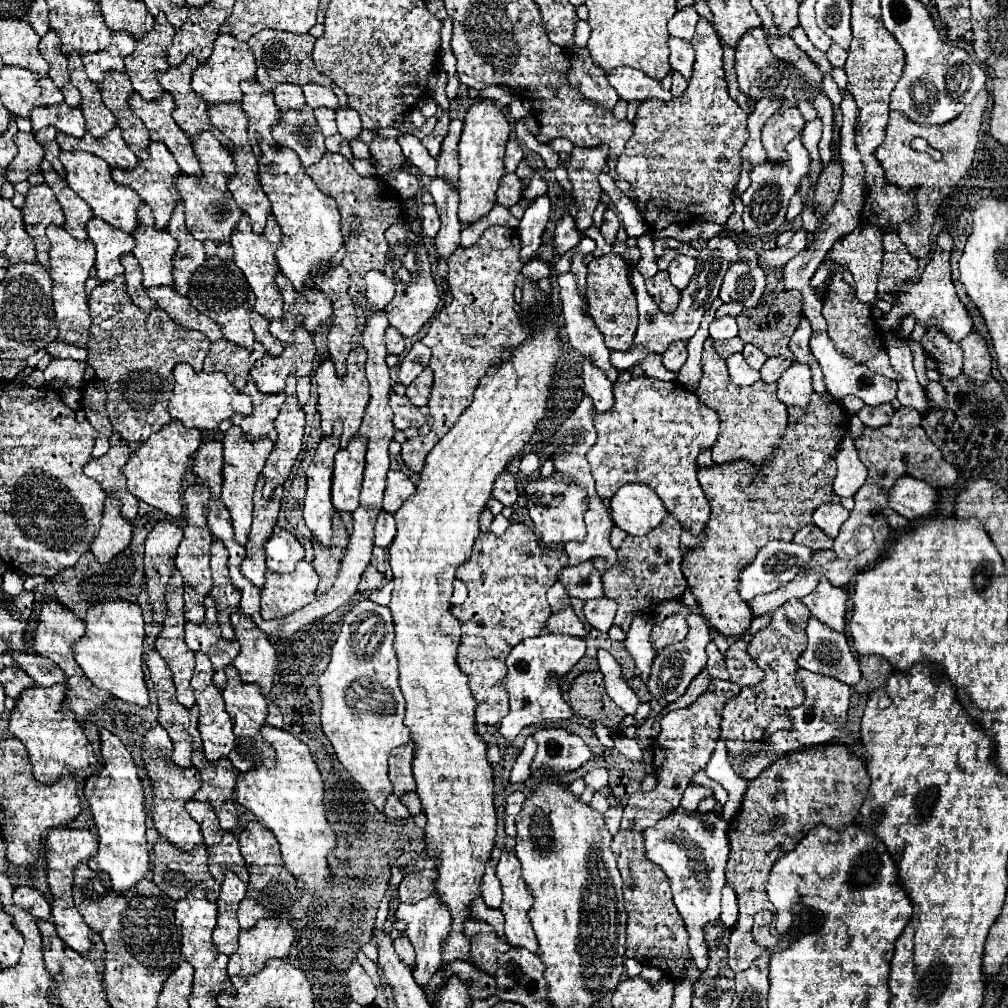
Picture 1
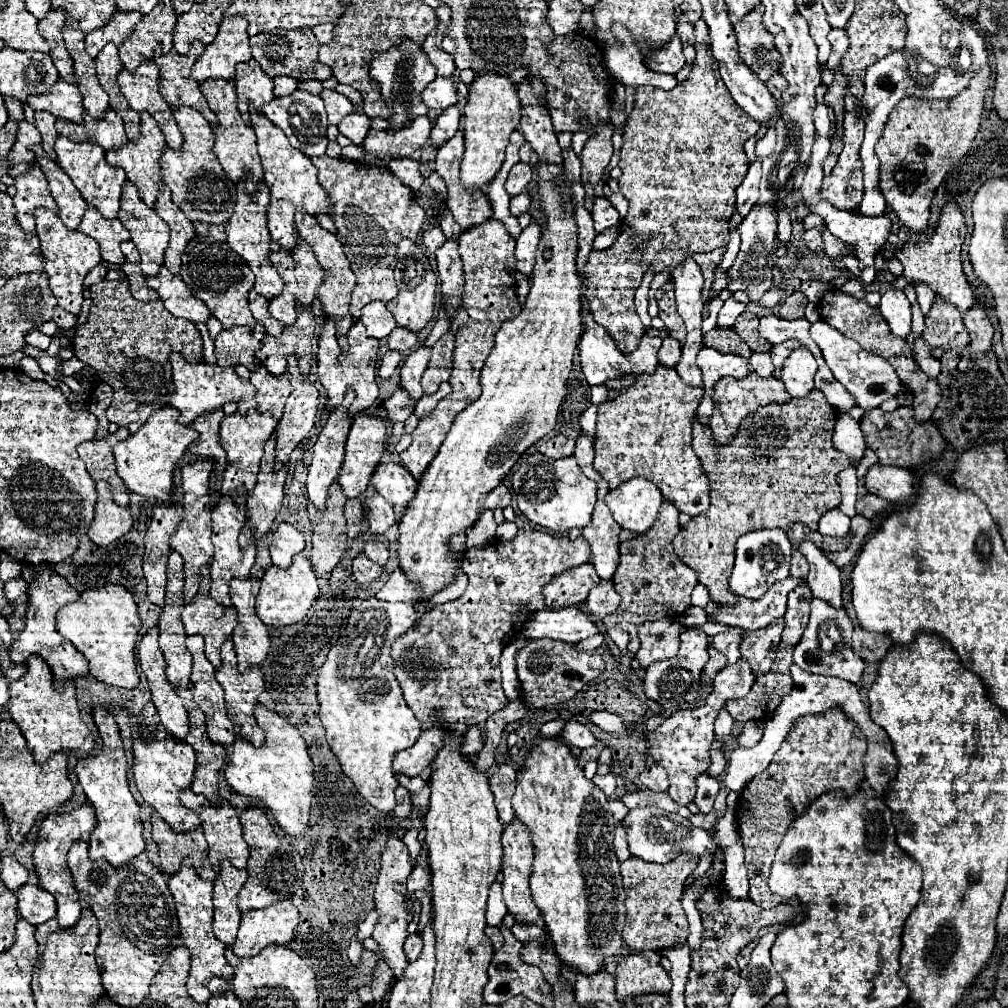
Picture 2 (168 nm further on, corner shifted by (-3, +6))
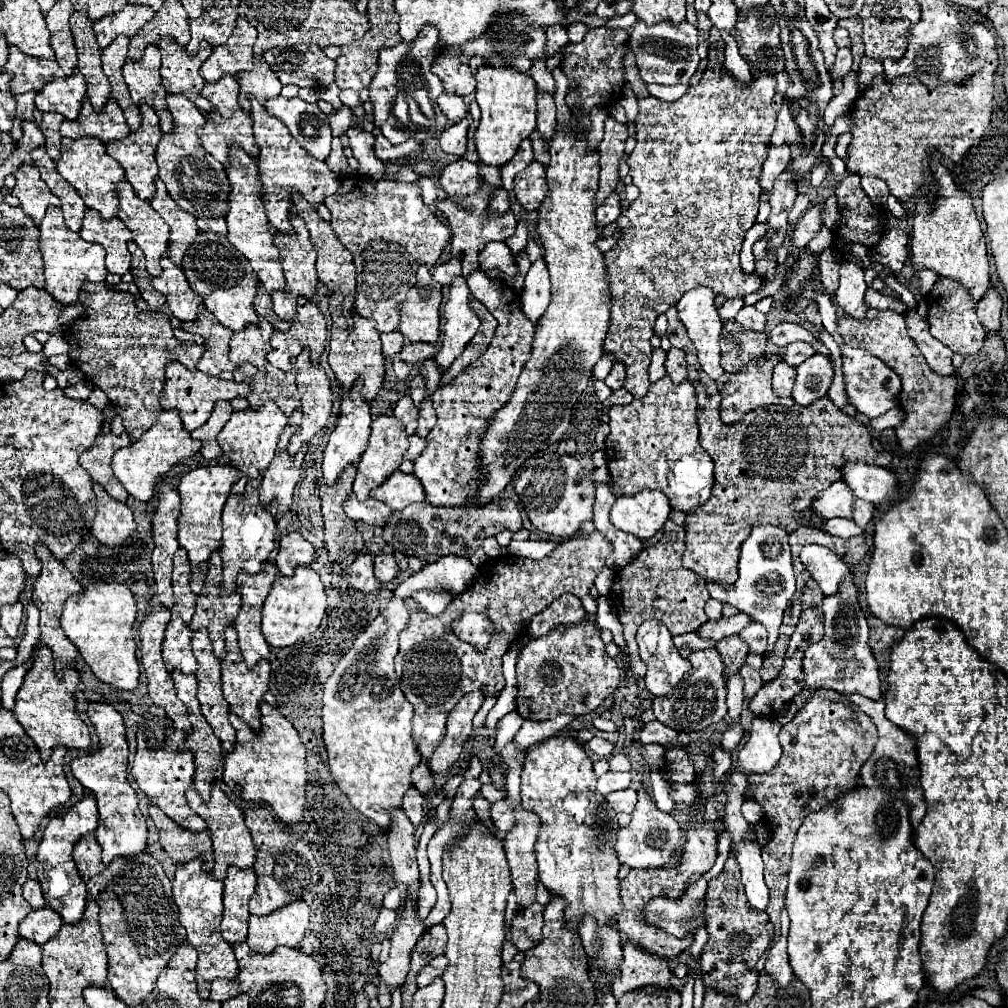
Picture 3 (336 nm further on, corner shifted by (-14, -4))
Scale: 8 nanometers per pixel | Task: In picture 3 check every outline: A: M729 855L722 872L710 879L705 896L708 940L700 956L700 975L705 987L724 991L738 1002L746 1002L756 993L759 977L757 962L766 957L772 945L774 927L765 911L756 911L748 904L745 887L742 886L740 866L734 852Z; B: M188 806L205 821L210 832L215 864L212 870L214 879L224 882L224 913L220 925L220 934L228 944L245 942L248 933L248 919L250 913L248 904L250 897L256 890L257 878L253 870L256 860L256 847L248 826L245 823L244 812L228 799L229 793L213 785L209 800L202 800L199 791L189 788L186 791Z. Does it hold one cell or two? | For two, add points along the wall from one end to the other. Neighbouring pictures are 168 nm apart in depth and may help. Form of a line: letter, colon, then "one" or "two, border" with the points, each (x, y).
A: one
B: two, border (252, 868), (241, 868), (232, 865), (226, 871), (223, 880)

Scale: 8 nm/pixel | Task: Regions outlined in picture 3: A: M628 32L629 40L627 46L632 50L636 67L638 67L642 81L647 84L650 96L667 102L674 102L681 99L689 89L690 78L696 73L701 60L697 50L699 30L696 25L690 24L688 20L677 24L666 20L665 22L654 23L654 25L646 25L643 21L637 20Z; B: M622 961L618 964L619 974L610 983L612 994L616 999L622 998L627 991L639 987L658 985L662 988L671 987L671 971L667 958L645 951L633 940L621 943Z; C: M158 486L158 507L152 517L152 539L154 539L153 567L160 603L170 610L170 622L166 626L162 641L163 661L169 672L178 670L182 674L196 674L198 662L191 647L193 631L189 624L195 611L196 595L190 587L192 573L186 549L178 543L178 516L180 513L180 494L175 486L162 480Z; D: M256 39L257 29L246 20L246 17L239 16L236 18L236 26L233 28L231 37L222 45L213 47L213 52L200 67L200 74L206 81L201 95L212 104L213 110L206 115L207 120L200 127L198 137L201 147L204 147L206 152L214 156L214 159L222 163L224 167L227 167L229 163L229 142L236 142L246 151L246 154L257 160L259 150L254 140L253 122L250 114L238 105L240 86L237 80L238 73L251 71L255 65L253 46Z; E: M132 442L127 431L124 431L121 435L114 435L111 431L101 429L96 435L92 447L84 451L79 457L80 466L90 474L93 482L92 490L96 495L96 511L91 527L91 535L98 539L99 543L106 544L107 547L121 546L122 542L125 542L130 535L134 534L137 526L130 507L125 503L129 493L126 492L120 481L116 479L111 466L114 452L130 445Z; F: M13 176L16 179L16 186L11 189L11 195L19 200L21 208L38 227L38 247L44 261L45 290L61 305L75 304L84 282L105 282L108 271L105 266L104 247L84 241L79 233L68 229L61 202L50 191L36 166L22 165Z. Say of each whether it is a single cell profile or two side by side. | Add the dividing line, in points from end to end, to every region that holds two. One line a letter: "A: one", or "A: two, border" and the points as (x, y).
A: two, border (647, 84), (668, 84), (688, 84)
B: one
C: two, border (179, 547), (171, 556), (172, 570), (170, 582), (174, 601), (170, 609)
D: two, border (236, 76), (227, 73), (223, 74), (216, 81), (206, 82)
E: two, border (93, 482), (97, 482), (112, 497), (124, 502)
F: two, border (60, 206), (51, 205), (37, 225)

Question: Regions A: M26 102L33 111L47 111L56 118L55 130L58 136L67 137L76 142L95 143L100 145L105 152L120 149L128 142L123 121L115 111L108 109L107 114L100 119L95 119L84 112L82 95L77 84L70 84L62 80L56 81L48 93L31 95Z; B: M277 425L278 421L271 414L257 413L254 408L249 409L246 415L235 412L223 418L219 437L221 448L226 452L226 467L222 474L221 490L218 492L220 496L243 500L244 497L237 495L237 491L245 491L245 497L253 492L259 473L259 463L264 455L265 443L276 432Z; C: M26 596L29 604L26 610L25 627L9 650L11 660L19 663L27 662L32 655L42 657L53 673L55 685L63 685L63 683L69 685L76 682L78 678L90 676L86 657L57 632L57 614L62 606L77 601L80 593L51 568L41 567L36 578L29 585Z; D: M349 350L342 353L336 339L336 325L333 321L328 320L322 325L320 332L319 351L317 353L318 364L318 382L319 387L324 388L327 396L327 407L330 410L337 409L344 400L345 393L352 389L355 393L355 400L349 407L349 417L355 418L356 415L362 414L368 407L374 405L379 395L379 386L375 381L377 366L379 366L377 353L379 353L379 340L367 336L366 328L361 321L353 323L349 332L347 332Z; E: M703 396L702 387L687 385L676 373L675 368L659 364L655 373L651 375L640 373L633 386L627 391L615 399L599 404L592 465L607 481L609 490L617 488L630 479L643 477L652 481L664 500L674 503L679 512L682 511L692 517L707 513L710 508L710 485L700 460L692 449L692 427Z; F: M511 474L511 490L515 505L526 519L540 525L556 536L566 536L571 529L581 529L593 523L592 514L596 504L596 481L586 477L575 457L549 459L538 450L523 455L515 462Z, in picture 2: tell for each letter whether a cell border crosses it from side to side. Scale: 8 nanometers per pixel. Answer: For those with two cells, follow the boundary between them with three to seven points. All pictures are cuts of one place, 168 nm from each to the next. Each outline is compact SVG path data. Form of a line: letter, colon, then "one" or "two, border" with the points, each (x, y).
A: two, border (84, 112), (82, 120), (78, 123), (63, 118), (56, 118)
B: one
C: one
D: one
E: one
F: one

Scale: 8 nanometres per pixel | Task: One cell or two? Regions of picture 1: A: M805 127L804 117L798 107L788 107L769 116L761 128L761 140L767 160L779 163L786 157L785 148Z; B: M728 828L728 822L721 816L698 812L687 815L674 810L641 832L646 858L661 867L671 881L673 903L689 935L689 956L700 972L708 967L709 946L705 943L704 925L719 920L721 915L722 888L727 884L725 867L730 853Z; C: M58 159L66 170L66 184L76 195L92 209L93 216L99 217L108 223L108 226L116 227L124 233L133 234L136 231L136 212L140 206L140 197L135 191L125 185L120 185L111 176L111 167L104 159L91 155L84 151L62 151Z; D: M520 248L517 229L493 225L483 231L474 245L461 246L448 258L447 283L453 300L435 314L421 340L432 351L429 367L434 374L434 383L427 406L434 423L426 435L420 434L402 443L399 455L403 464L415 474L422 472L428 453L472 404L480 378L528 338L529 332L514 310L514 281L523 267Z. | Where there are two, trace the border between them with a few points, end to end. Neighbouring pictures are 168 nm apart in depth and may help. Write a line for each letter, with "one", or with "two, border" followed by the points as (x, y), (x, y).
A: one
B: one
C: one
D: one

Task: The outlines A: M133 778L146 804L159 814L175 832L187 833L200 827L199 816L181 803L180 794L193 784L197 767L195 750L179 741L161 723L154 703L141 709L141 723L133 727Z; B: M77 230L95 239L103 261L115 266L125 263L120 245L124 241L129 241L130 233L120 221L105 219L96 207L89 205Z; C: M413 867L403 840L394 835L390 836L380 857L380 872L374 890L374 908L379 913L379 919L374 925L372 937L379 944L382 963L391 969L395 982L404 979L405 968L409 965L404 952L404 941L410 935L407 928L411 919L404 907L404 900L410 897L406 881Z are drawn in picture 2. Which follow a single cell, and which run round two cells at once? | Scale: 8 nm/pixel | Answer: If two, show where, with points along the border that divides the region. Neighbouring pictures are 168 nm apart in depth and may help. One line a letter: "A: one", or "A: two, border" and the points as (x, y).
A: one
B: one
C: one

